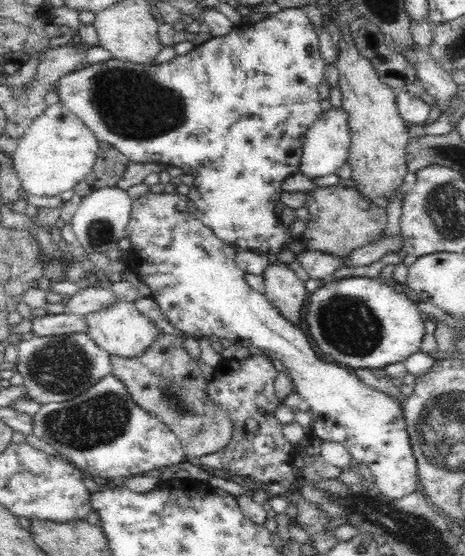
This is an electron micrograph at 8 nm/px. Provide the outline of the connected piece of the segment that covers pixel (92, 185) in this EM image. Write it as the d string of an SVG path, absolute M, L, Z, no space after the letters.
M99 143L99 160L92 167L91 171L83 177L89 189L101 189L116 187L119 179L127 169L129 159L122 155L112 144Z

